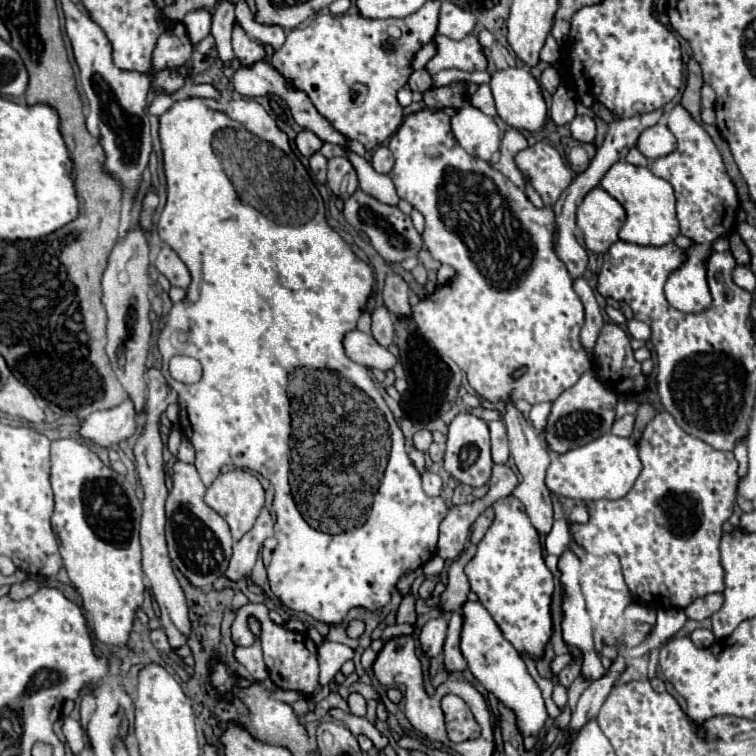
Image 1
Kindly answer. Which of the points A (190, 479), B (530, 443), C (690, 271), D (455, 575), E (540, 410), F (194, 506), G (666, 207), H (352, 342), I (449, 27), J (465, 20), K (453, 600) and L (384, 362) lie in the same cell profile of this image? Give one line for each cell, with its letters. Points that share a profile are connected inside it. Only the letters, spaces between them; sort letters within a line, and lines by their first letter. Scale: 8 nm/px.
A F
B
C
D K
E
G
H L
I J

